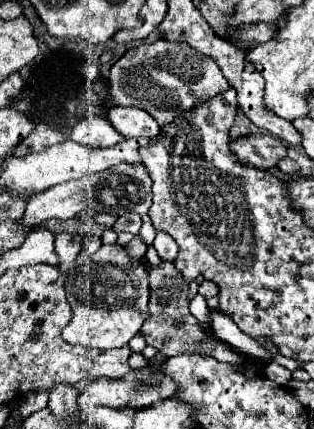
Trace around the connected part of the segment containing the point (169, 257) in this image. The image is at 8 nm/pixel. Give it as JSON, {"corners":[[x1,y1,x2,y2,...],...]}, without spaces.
{"corners":[[158,231,158,235,156,235,154,249,158,251,160,259,164,259,164,261,176,261,176,257,178,257,178,245,176,245,176,241,170,235,162,233,162,231]]}

